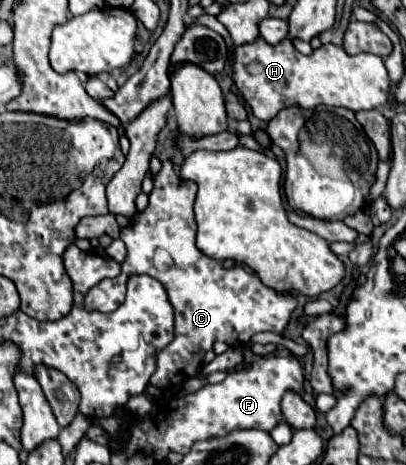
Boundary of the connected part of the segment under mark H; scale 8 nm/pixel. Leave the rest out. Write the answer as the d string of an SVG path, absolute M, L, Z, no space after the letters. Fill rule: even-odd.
M258 38L252 44L238 46L234 52L232 80L236 82L252 114L266 122L274 118L282 106L292 104L302 108L314 108L318 104L342 106L354 112L374 110L388 104L390 92L390 78L380 56L350 56L344 52L344 48L334 44L324 44L310 56L304 56L290 44L290 40L282 40L278 46L270 46Z

